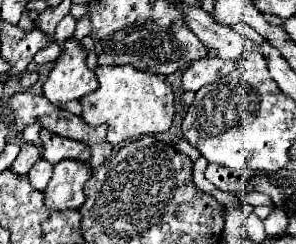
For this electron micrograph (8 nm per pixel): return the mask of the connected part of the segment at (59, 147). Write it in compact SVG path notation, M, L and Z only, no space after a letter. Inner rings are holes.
M41 130L41 140L43 140L43 158L51 164L57 164L61 160L81 160L89 164L91 152L85 144L69 138L61 138L51 134L49 130Z

